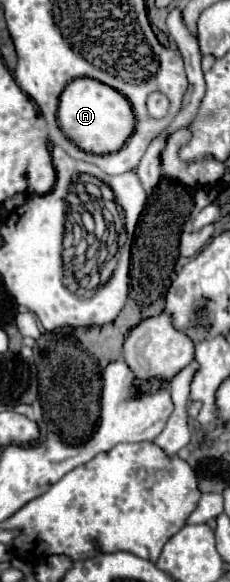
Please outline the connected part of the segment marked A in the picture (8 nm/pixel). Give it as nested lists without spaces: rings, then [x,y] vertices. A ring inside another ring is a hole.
[[[78,78],[60,94],[58,126],[68,139],[90,154],[110,154],[124,146],[134,128],[134,114],[128,100],[114,88],[96,80]]]

